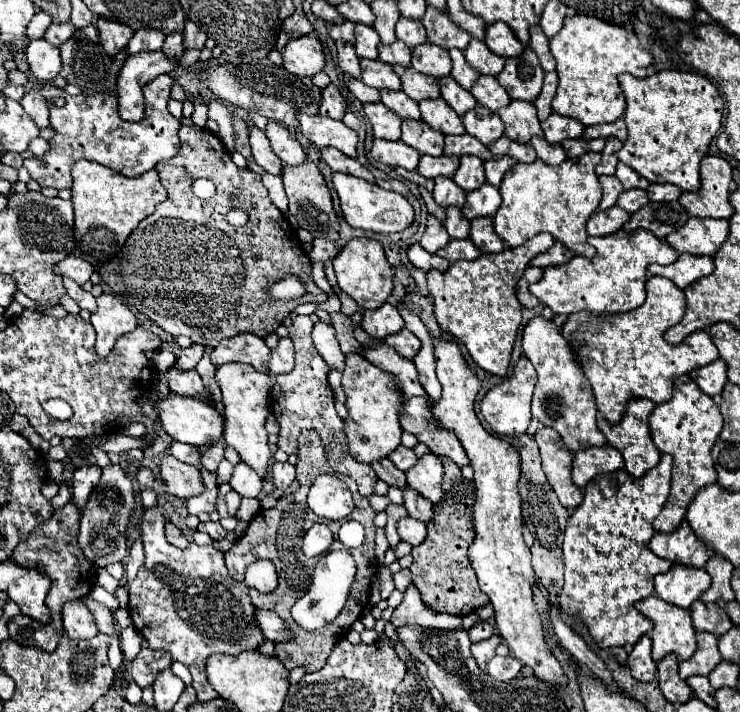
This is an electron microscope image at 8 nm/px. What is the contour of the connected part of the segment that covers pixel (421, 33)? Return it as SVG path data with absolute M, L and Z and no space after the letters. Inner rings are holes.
M399 17L399 21L397 21L397 39L413 49L413 47L427 41L425 27L421 25L421 21L411 21L407 17Z

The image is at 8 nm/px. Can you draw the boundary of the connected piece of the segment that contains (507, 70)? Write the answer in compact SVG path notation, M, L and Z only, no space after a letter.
M527 47L519 57L505 59L505 67L497 75L497 81L501 81L511 99L533 101L543 87L543 75L537 55Z

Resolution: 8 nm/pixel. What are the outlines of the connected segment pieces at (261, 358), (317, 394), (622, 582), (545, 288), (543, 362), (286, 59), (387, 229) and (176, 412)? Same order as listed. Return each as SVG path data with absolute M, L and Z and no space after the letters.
M239 333L235 337L223 339L213 351L211 351L211 363L215 367L221 367L225 363L245 363L253 365L259 373L269 371L269 347L261 337L255 333Z
M295 317L291 327L289 327L289 339L295 345L295 367L291 373L285 375L271 375L275 385L273 385L273 415L277 417L281 431L279 431L279 441L277 447L283 449L287 455L297 453L297 437L301 429L315 429L321 435L321 441L325 445L325 455L327 463L335 473L349 475L351 479L357 481L359 493L363 497L369 497L375 493L375 481L377 475L373 473L371 465L359 463L355 457L351 457L347 449L347 437L343 433L343 421L339 419L335 407L333 407L333 391L327 383L327 371L329 367L325 365L323 357L317 353L313 339L311 339L311 329L313 321L311 317Z
M663 453L659 465L639 479L623 469L593 477L585 487L583 503L569 517L563 539L563 595L577 603L579 615L599 647L635 645L653 627L635 609L635 603L653 595L653 577L671 567L671 561L659 559L647 547L655 533L653 519L669 497L671 465L671 455Z
M619 229L613 235L589 237L589 243L597 247L597 255L587 259L583 255L575 255L569 263L557 267L545 267L543 279L529 285L529 291L543 303L553 309L553 313L571 315L577 311L591 313L623 313L633 311L645 301L645 281L647 281L647 265L651 263L675 263L679 255L675 255L673 247L663 239L657 239L653 233L645 229L625 231Z
M535 315L523 331L523 353L533 363L539 375L539 381L535 385L533 399L531 399L533 417L539 423L559 431L563 437L563 443L571 453L593 445L603 447L607 441L595 421L597 407L595 407L591 385L583 377L583 369L577 361L577 355L573 353L569 341L563 337L561 329L557 329L553 321L541 315Z
M315 35L299 37L287 43L283 51L283 67L299 77L313 77L325 67L325 53Z
M333 173L333 185L339 193L343 217L351 227L375 231L375 233L397 233L397 231L407 229L413 223L415 213L413 213L411 203L395 191L385 191L373 183L367 183L363 179L355 179L343 173Z
M169 395L157 409L159 423L175 441L201 447L223 439L223 415L207 401Z

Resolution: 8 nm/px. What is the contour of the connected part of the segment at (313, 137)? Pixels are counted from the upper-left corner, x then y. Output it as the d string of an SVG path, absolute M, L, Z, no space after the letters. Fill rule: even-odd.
M301 115L299 117L301 123L301 133L313 143L317 145L317 149L323 147L335 147L341 153L345 153L347 157L355 157L357 155L357 133L353 129L349 129L343 121L335 121L323 115Z

